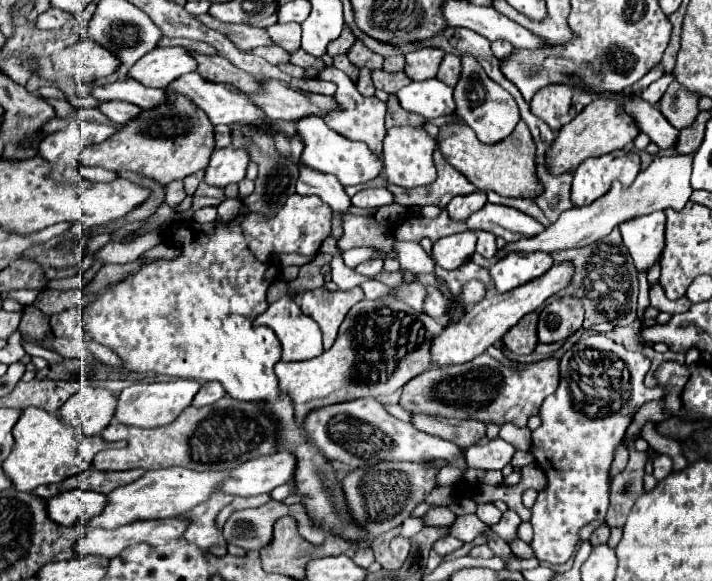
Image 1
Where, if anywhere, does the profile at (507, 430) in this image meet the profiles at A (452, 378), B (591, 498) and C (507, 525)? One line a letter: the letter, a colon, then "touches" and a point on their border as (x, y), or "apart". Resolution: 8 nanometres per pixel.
A: touches (513, 424)
B: touches (531, 440)
C: apart

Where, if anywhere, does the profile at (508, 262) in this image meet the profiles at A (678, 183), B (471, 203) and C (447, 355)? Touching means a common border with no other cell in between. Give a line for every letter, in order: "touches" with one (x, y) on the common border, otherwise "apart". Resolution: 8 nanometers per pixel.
A: touches (523, 251)
B: apart
C: touches (524, 283)

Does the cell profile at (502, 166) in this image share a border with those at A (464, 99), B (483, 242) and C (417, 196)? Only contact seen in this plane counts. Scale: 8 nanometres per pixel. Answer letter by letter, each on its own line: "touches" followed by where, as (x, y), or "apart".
A: touches (487, 143)
B: apart
C: touches (456, 168)

